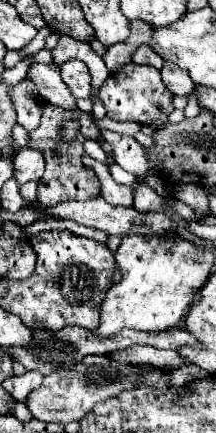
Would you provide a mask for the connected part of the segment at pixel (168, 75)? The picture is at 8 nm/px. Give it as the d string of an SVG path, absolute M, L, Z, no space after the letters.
M164 63L162 81L164 81L164 85L168 87L168 91L172 95L188 97L192 93L192 89L194 89L194 83L192 83L190 75L184 69L180 69L178 65L172 65L172 63Z

